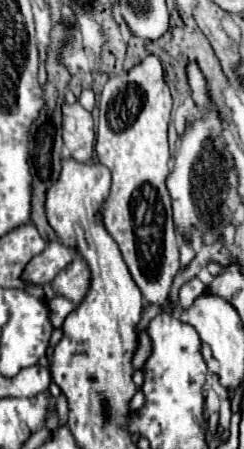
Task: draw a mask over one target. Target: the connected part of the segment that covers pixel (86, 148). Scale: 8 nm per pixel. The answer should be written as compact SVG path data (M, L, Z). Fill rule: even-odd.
M63 103L63 141L71 157L75 157L77 161L89 161L93 157L93 117L79 103Z

